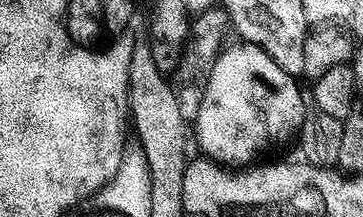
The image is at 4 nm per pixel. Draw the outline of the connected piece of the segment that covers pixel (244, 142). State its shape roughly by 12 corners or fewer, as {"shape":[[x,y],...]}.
{"shape":[[255,45],[203,83],[197,143],[249,165],[298,134],[307,99]]}

